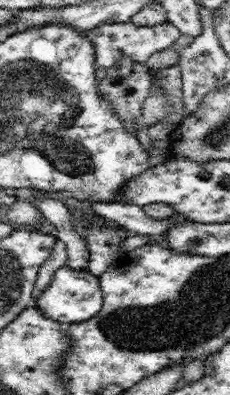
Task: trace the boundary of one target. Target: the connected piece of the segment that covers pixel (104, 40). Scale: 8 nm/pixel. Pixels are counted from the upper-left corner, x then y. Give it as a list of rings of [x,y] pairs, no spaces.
[[[127,21],[125,23],[101,24],[93,29],[85,30],[83,34],[89,37],[89,41],[93,42],[96,67],[101,66],[104,69],[109,69],[123,56],[145,64],[153,53],[171,47],[171,44],[179,39],[181,33],[169,21],[153,26],[135,26],[131,21]]]

